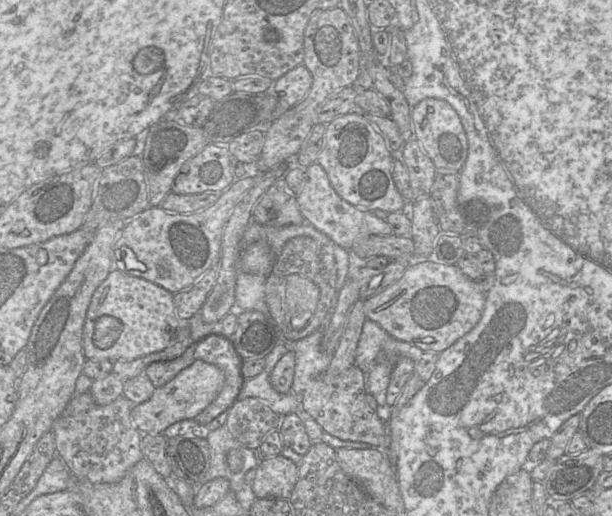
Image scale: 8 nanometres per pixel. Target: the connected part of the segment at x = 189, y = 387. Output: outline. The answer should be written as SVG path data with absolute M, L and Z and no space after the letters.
M195 360L173 380L156 388L148 401L133 404L132 423L142 434L162 434L170 425L184 419L193 419L201 413L220 393L224 380L224 374L217 366L202 360Z

